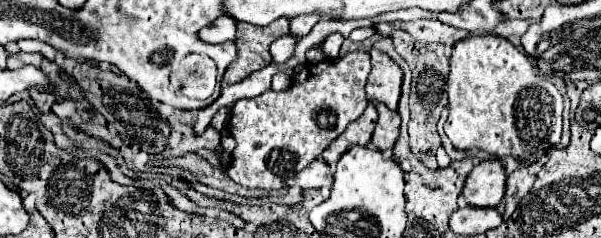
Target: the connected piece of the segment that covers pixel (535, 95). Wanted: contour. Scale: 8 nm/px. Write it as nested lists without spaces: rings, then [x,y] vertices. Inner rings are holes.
[[[495,34],[467,36],[453,44],[449,66],[449,118],[445,122],[445,134],[455,148],[481,148],[497,158],[505,158],[511,154],[515,160],[537,162],[541,154],[545,154],[545,150],[559,144],[563,98],[559,90],[549,80],[545,80],[533,68],[531,60],[523,52],[519,52],[509,40]]]

